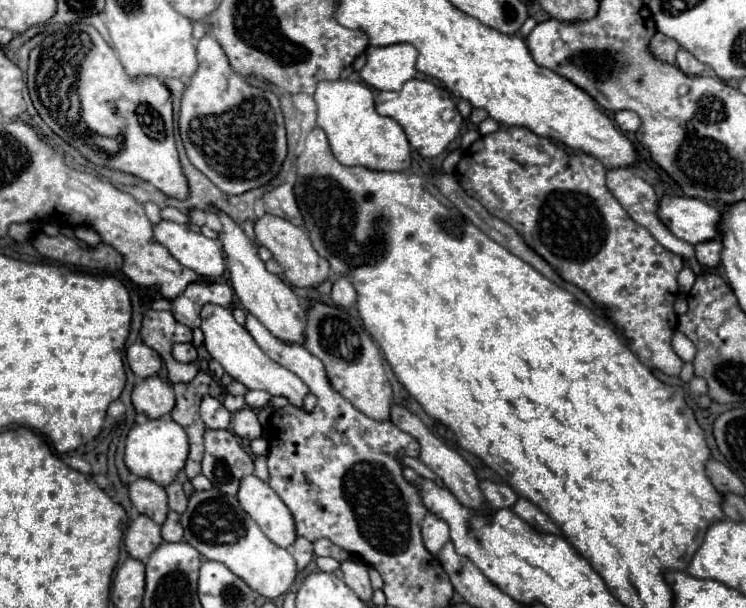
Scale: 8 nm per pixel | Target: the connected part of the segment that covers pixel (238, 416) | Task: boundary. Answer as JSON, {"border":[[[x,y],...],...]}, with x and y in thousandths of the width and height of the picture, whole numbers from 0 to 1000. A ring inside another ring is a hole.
{"border":[[[326,671],[326,674],[315,678],[310,688],[310,704],[320,720],[342,724],[350,717],[350,697],[345,691],[342,674],[336,674],[336,671]]]}

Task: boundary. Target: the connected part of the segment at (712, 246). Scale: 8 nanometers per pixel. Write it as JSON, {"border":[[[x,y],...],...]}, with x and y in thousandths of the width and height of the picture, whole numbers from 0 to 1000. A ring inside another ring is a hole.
{"border":[[[964,395],[934,401],[932,411],[934,411],[934,428],[940,438],[945,438],[945,441],[961,441],[964,438],[966,411],[969,411],[969,401]]]}

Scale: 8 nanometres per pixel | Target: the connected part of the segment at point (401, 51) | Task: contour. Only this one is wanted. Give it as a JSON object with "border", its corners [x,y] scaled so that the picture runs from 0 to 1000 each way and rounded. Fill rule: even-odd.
{"border":[[[551,72],[492,79],[492,105],[481,118],[487,135],[503,148],[535,148],[556,125],[559,82]]]}

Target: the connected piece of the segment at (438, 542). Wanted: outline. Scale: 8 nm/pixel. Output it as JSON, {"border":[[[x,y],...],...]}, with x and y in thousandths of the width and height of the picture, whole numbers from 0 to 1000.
{"border":[[[572,845],[570,855],[567,855],[564,872],[567,872],[567,895],[580,914],[602,891],[602,868],[586,849]]]}

